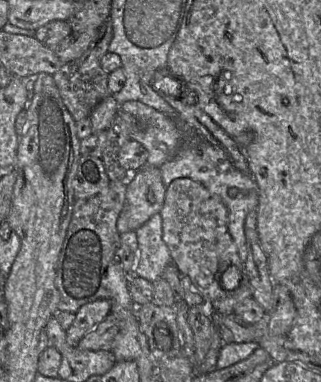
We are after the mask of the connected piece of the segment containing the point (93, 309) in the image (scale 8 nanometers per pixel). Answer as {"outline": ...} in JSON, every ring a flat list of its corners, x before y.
{"outline":[[98,299,83,305,76,313,74,322,66,331,67,343,77,347,85,334,111,313,111,308,112,304,107,299]]}

